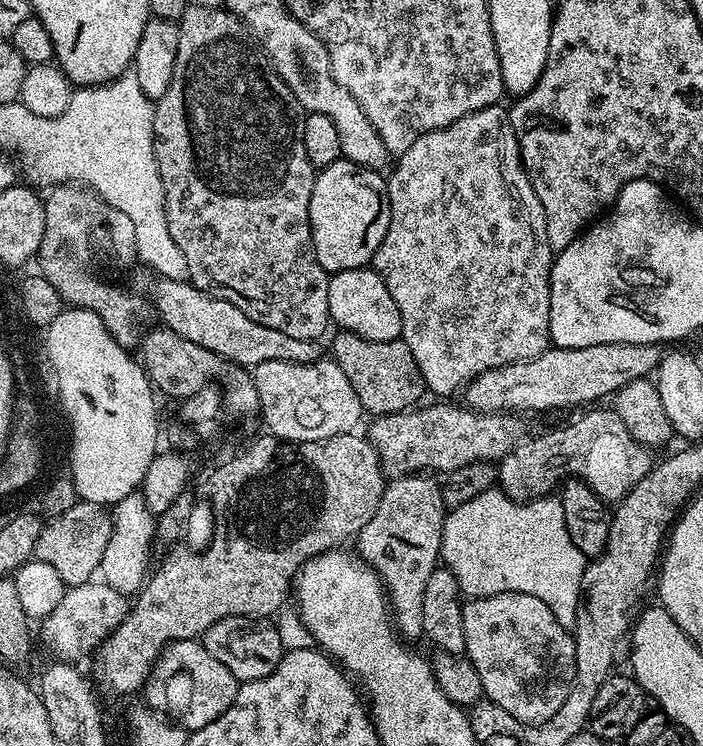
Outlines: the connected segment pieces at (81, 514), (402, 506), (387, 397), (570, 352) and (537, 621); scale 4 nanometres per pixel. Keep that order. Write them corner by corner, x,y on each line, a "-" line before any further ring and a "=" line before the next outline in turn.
80,500
66,514
51,517
41,527
34,553
35,559
54,566
65,586
87,584
100,572
100,563
109,545
112,532
112,513
105,505
=
435,475
397,476
387,481
382,502
378,502
378,510
374,510
374,518
370,518
370,522
366,522
366,526
362,526
362,530
354,537
354,548
360,559
365,560
379,574
385,586
396,631
408,642
416,642
412,640
424,636
422,597
430,574
434,574
434,570
441,563
440,547
445,515
442,484
=
343,330
335,333
330,359
336,363
347,381
354,386
358,401
369,417
389,416
395,412
407,412
419,405
426,396
424,379
410,354
403,338
390,342
370,342
353,332
=
603,344
602,346
582,346
581,348
558,348
550,346
542,354
517,364
507,364
483,372
463,389
463,403
474,412
548,412
551,408
576,408
579,404
592,406
603,396
611,397
622,386
635,380
651,377
660,364
662,348
659,344
=
494,594
493,596
477,596
469,599
462,610
462,630
466,634
464,647
466,659
478,670
478,678
482,678
482,690
487,699
492,700
506,714
514,714
518,722
535,730
542,722
554,718
558,706
566,702
566,694
570,694
570,686
574,678
574,646
576,639
571,631
563,628
554,618
550,606
546,602
534,598
534,594

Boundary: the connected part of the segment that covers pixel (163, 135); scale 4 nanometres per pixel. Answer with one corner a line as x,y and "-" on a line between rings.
190,6
184,11
184,17
178,23
180,37
178,38
178,58
174,62
174,78
164,97
155,101
152,114
154,154
158,162
158,174
162,178
166,226
170,226
170,238
174,238
178,250
182,250
182,258
186,258
190,283
198,290
208,292
214,298
238,306
238,310
242,310
246,318
254,322
262,322
262,326
270,326
270,330
282,330
282,334
290,334
290,338
319,341
320,335
330,328
328,318
330,274
322,270
322,266
318,266
318,258
314,254
310,226
310,194
314,190
316,172
310,158
306,158
306,146
302,146
302,126
306,115
304,107
298,102
298,98
294,98
290,86
282,82
276,69
268,63
268,58
263,51
246,35
243,22
233,12
229,12
227,7

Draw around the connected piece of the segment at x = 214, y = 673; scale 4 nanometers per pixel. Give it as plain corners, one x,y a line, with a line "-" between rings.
179,640
169,644
156,659
152,673
144,683
142,696
148,699
145,700
147,707
163,714
179,727
195,730
210,726
214,718
226,714
226,710
234,702
237,687
238,681
234,674
213,655
208,654
203,643

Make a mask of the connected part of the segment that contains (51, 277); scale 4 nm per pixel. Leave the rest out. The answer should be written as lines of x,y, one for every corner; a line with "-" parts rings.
75,182
55,185
49,192
52,193
43,197
46,230
42,234
38,253
39,275
44,276
54,290
58,290
67,307
98,313
108,333
122,347
135,349
142,339
139,298
106,284
88,265
88,256
98,256
100,261
116,266
136,262
137,245
132,224
120,211
96,200

